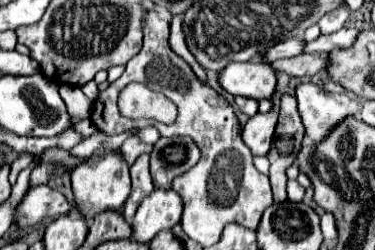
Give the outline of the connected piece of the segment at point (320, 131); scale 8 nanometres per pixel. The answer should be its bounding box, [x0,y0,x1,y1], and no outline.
[297,83,359,145]

